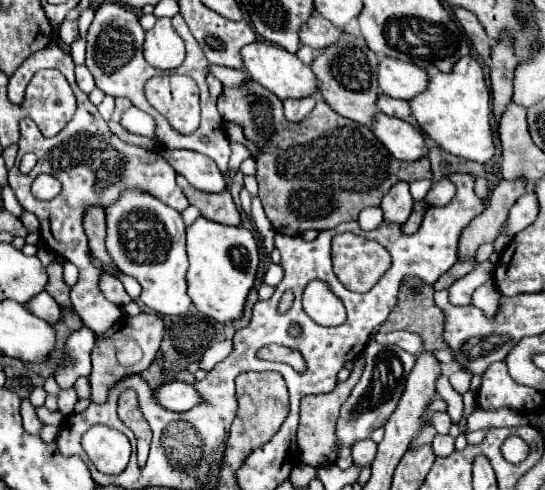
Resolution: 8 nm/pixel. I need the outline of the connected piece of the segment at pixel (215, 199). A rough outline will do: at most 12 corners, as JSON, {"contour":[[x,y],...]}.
{"contour":[[183,176],[177,184],[201,216],[229,226],[241,224],[229,188],[199,192]]}

